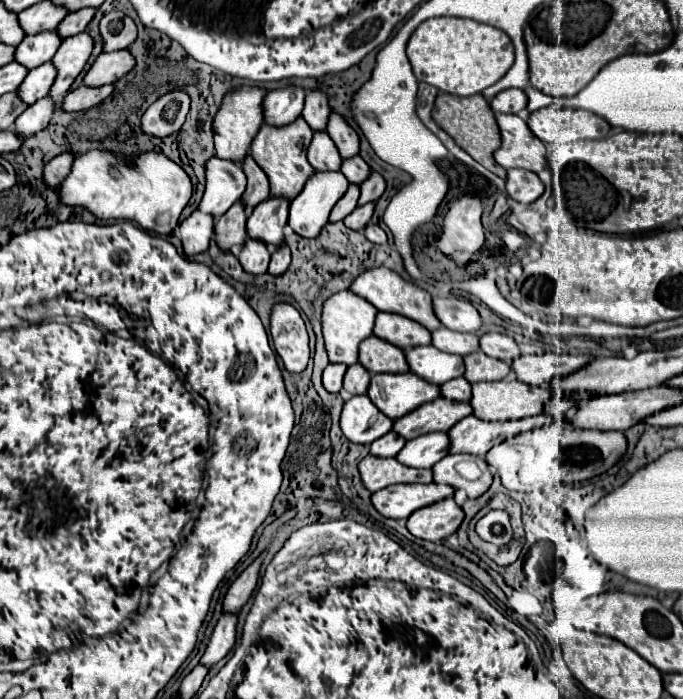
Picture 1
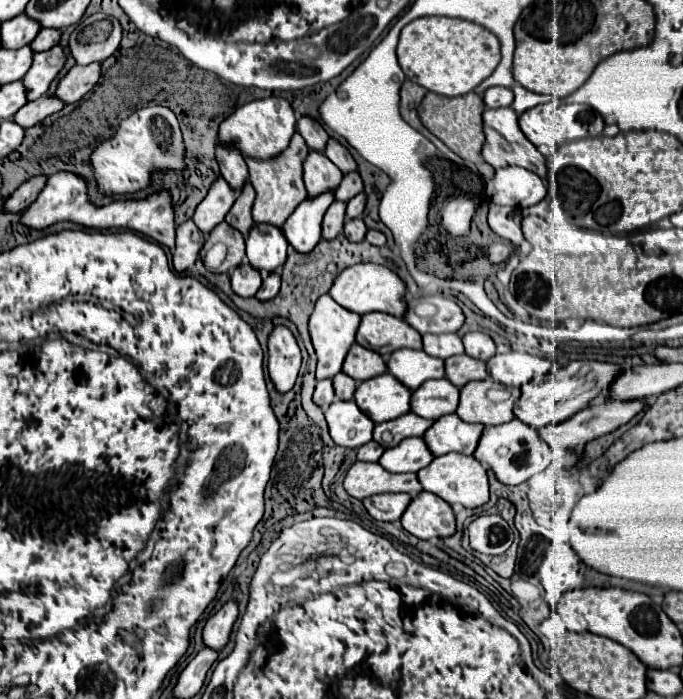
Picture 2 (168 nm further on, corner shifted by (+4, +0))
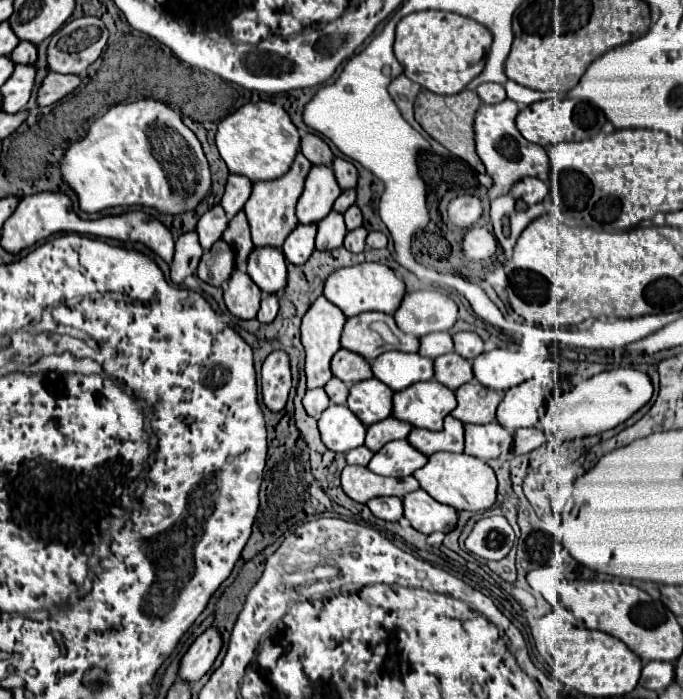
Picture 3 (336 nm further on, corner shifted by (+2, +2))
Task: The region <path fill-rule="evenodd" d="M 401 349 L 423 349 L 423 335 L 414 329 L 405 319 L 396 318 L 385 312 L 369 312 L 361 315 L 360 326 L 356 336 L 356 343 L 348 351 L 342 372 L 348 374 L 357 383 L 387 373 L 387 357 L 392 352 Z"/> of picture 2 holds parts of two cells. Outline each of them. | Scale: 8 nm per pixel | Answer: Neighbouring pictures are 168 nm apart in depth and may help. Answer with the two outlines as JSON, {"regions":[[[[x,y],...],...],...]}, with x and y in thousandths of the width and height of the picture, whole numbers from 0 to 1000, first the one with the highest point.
{"regions":[[[[540,446],[529,451],[521,491],[567,512],[581,501],[619,499],[619,479],[593,456],[564,446]]],[[[515,492],[510,502],[501,532],[510,535],[523,548],[567,534],[567,514],[548,501],[527,492]]]]}

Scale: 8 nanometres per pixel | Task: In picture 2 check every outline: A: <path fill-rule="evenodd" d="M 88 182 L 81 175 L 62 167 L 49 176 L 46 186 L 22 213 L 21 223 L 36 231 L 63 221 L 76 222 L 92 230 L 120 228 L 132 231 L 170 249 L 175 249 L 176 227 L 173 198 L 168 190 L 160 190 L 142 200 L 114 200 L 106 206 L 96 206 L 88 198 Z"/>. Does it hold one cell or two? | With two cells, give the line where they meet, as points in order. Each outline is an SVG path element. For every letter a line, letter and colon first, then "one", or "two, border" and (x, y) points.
A: one

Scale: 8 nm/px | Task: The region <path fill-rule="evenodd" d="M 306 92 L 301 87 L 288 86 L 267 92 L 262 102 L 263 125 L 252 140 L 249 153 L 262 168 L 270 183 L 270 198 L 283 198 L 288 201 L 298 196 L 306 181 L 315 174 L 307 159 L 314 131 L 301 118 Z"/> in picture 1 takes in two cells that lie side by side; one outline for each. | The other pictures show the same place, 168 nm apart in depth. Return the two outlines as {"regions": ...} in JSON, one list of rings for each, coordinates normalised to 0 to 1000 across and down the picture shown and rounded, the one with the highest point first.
{"regions":[[[[422,123],[391,132],[384,146],[385,179],[422,180],[442,165],[448,132],[441,124]]],[[[441,167],[422,180],[403,183],[403,180],[384,179],[372,200],[369,200],[365,219],[384,240],[395,262],[395,283],[414,283],[422,288],[436,280],[448,259],[461,249],[449,227],[449,212],[454,210],[460,187]]]]}

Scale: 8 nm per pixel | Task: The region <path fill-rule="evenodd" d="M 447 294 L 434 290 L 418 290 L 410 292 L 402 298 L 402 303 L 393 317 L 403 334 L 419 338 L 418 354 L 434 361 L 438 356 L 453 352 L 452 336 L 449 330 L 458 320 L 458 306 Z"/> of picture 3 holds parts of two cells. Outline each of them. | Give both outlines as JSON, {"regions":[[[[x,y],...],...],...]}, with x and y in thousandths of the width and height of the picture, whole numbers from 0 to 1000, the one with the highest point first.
{"regions":[[[[635,415],[600,418],[575,454],[590,478],[618,484],[633,475],[657,474],[671,458],[671,438],[654,421]]],[[[633,475],[613,485],[612,506],[635,516],[641,509],[663,504],[662,481],[653,475]]]]}

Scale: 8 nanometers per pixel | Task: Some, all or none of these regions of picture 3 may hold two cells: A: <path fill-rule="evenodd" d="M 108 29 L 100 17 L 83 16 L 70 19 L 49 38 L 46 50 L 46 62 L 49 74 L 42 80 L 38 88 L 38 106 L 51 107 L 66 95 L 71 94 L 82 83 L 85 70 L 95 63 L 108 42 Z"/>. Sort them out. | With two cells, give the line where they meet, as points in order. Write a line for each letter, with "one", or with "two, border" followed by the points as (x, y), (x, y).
A: two, border (49, 72), (72, 73), (81, 76)

